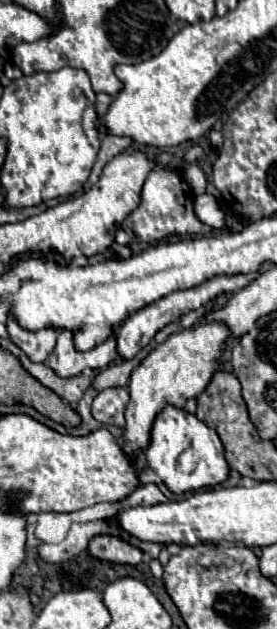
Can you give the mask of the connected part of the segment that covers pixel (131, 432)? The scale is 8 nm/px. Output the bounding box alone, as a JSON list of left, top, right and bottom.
[123,322,229,462]

